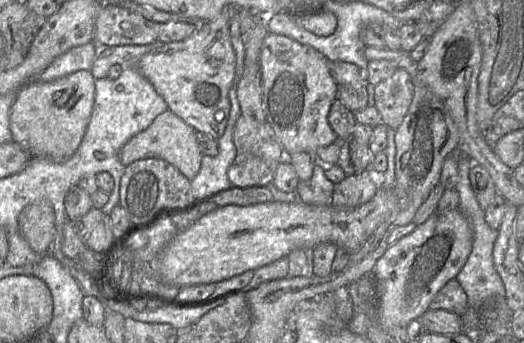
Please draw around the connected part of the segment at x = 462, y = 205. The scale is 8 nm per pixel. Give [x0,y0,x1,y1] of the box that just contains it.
[456,153,505,307]

